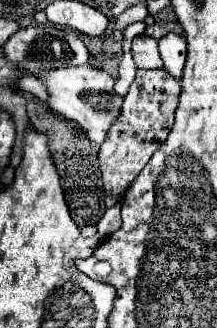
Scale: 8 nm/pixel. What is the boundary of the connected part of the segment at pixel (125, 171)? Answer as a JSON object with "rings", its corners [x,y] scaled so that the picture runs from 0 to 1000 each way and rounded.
{"rings":[[[631,210],[631,235],[613,241],[594,284],[576,290],[558,351],[512,381],[493,424],[456,454],[456,515],[484,588],[558,601],[558,588],[613,558],[613,546],[677,503],[696,473],[751,442],[797,381],[825,284],[834,284],[834,253],[797,241],[770,216]]]}

